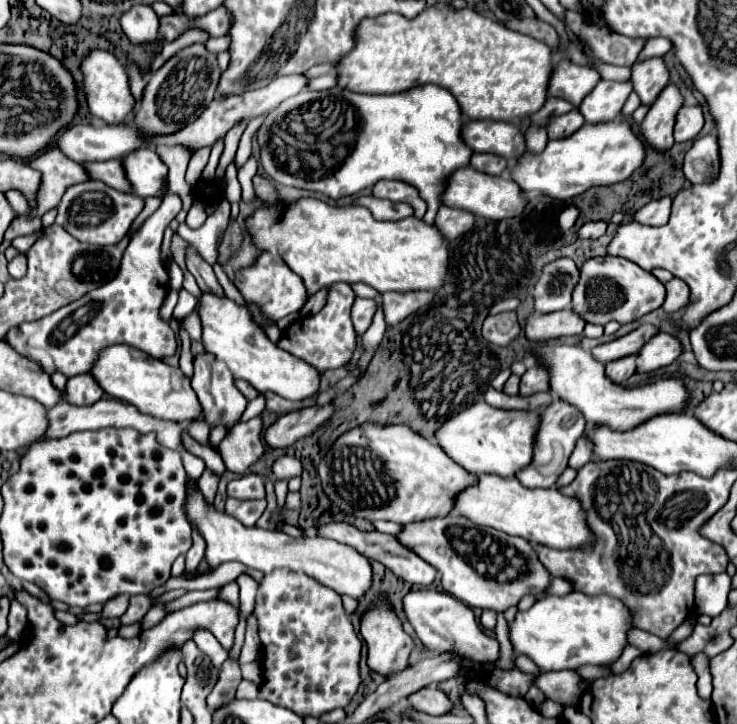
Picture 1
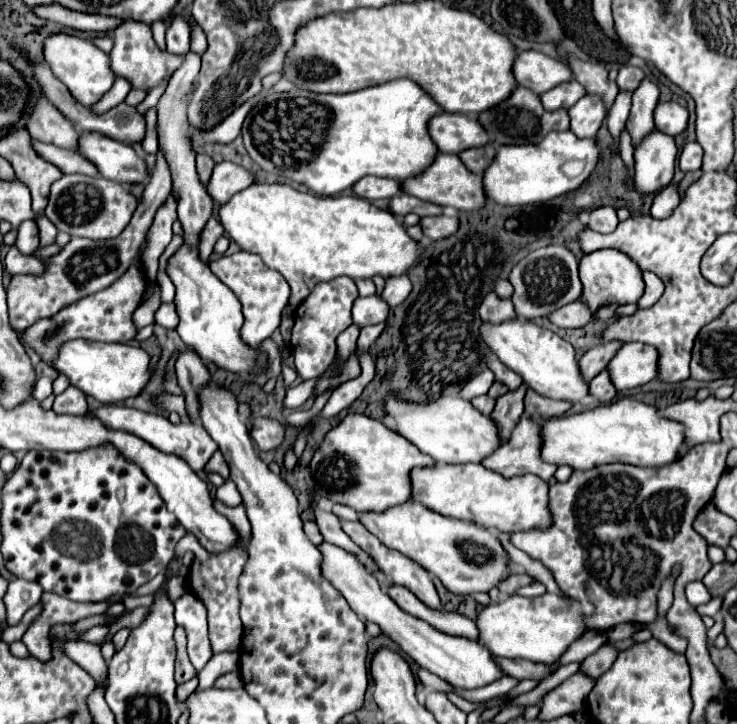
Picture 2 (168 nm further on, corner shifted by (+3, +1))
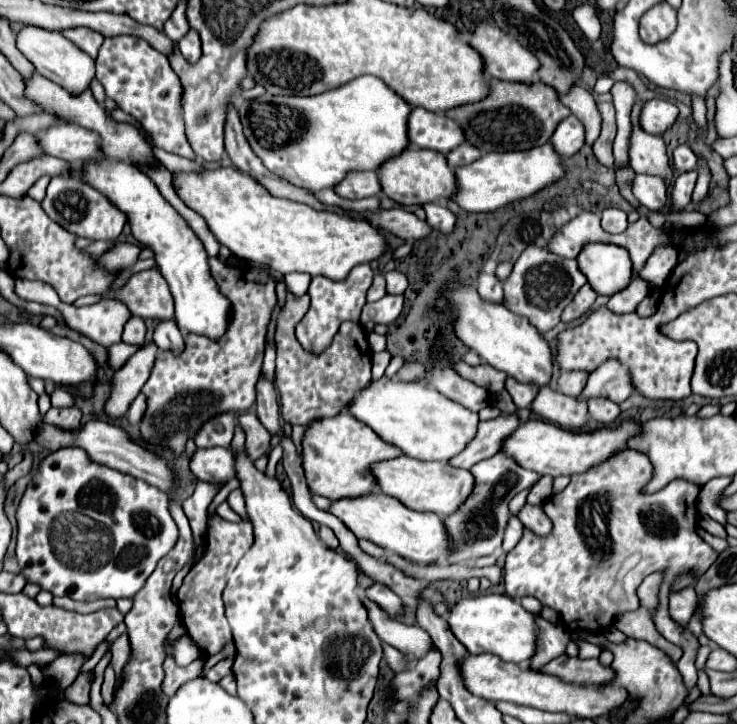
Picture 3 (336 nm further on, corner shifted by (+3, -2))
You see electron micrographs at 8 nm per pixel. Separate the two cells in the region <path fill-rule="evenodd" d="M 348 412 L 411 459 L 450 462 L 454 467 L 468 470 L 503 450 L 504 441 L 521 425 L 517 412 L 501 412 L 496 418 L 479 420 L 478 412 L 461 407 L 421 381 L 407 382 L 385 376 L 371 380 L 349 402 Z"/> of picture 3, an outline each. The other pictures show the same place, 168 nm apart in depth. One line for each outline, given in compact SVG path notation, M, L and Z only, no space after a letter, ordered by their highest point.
M385 376L376 381L371 380L366 388L349 402L348 412L371 427L381 439L399 447L407 457L425 462L450 462L450 459L456 458L456 455L464 452L468 443L476 438L479 422L478 412L461 407L421 381L407 382L397 377L390 379Z
M517 412L497 415L490 420L479 420L476 438L464 448L464 452L450 459L454 467L470 469L479 461L488 459L503 450L504 441L521 425Z

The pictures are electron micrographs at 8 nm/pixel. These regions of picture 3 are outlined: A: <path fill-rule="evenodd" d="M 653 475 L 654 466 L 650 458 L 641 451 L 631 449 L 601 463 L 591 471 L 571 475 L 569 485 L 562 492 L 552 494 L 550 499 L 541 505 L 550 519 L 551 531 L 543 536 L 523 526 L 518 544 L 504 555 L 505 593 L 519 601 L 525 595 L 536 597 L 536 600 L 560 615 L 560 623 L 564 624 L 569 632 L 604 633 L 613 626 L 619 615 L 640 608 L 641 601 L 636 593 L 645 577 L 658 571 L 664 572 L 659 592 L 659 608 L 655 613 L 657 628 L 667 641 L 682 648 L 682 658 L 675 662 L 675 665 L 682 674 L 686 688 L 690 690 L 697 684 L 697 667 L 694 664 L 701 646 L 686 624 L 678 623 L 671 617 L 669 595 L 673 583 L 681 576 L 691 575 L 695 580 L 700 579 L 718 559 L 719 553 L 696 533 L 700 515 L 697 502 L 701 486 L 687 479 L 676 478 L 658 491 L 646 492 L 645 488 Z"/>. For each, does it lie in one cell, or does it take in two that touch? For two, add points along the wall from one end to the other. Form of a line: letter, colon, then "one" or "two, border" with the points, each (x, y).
A: one

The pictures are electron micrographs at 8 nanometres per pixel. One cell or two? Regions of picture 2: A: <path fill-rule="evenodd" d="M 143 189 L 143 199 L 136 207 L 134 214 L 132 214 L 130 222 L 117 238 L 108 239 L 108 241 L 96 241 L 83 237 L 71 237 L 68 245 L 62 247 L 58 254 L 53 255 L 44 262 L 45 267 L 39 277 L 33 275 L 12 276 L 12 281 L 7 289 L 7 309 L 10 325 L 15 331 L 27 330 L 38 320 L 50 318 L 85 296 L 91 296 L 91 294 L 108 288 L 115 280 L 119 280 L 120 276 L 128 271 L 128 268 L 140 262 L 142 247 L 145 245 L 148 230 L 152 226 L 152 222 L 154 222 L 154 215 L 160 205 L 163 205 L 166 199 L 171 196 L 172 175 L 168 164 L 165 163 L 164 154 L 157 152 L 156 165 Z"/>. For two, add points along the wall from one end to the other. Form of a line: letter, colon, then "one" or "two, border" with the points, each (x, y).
A: one

